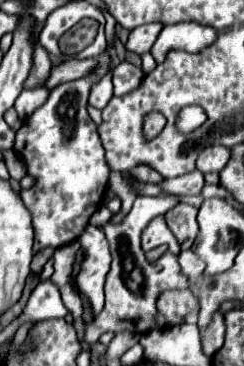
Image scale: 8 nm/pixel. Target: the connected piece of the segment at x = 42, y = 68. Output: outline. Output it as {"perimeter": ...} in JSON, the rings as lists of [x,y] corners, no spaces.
{"perimeter":[[[37,43],[37,47],[35,47],[35,57],[33,57],[33,69],[31,69],[31,75],[29,75],[29,79],[25,81],[25,87],[29,87],[29,89],[33,89],[33,87],[39,87],[45,79],[47,79],[47,75],[49,75],[49,71],[51,71],[51,57],[49,57],[49,53]]]}

